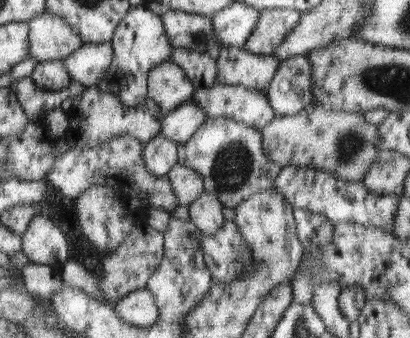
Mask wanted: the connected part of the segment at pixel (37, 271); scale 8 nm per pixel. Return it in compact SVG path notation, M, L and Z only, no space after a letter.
M29 262L20 268L25 281L25 288L41 298L50 300L55 292L62 288L62 280L54 280L52 268L48 265Z

